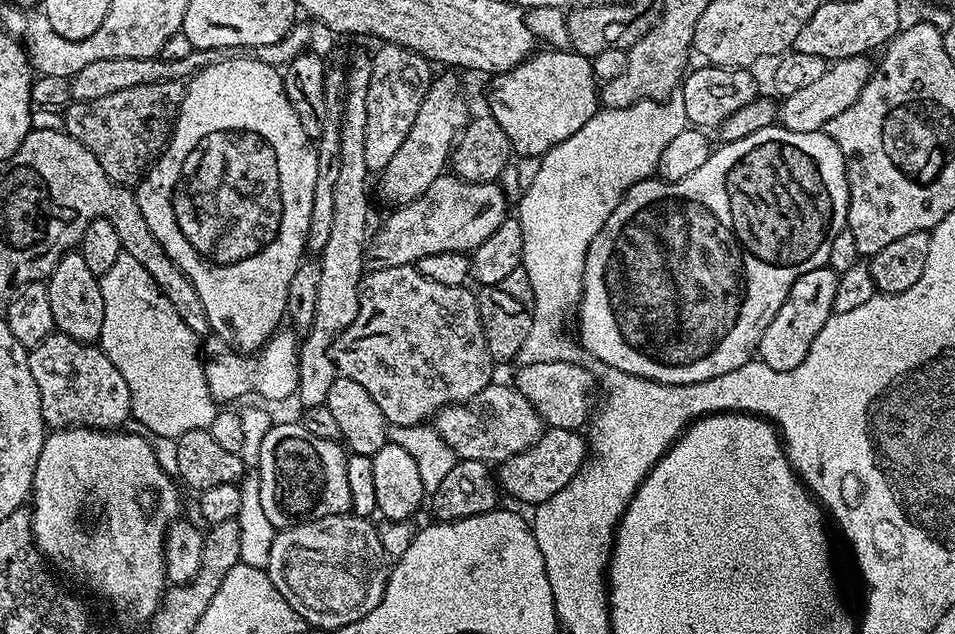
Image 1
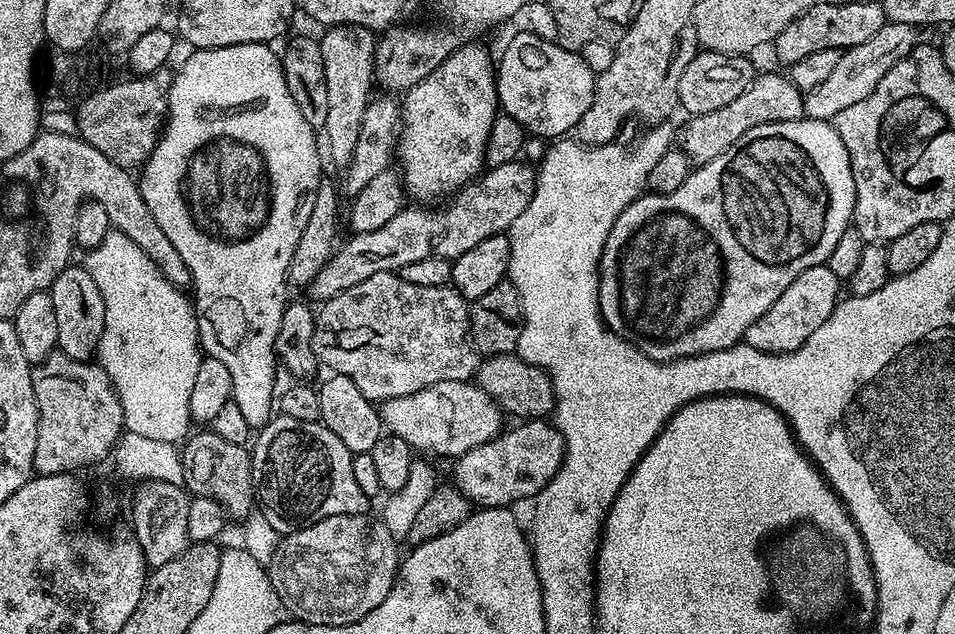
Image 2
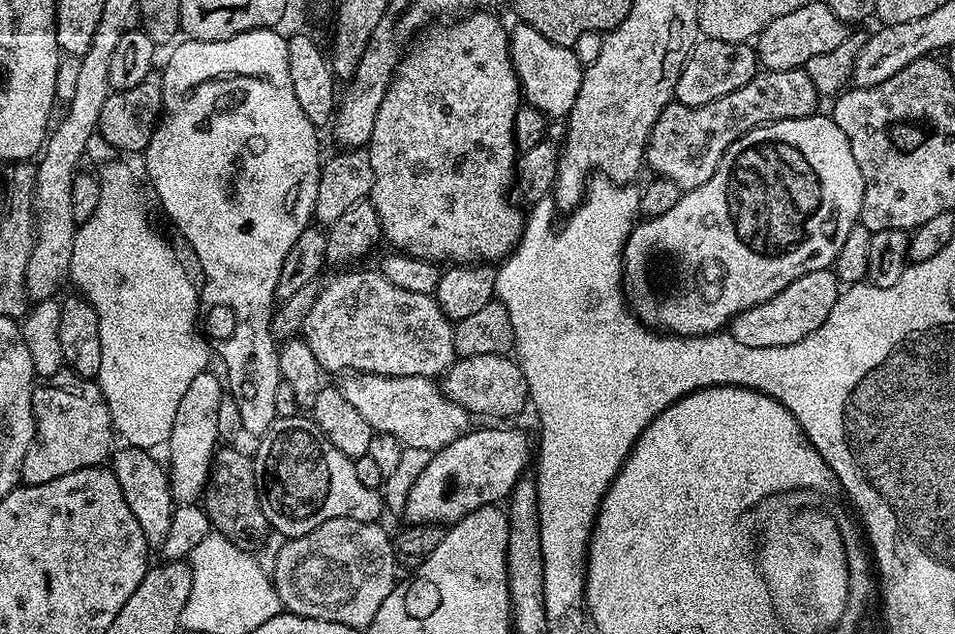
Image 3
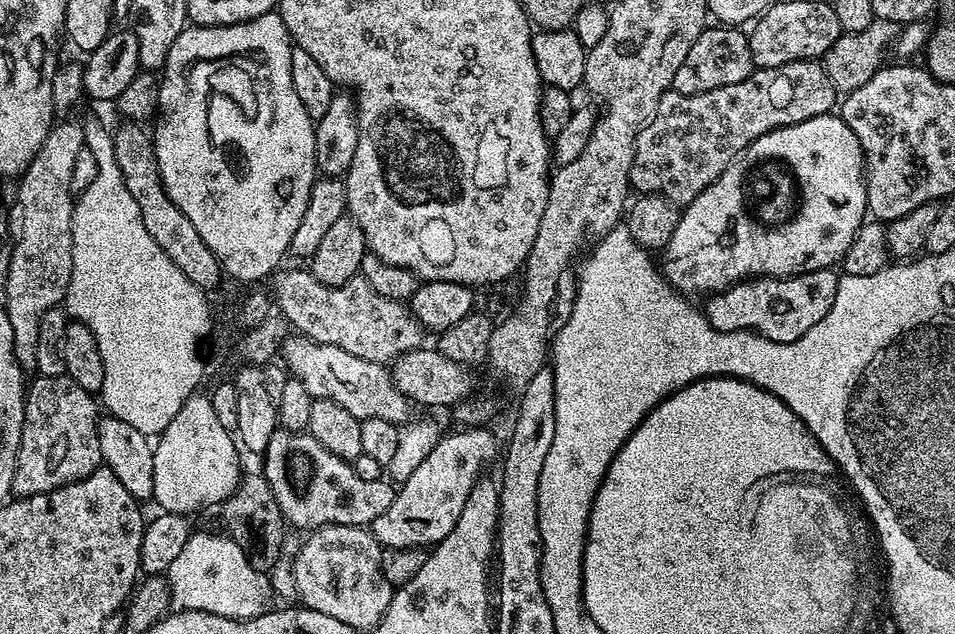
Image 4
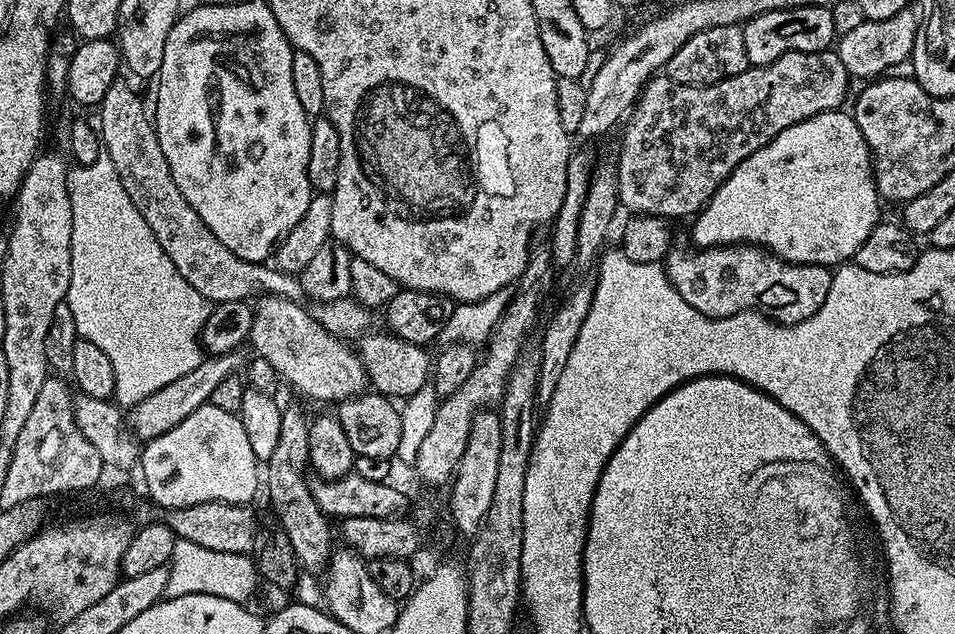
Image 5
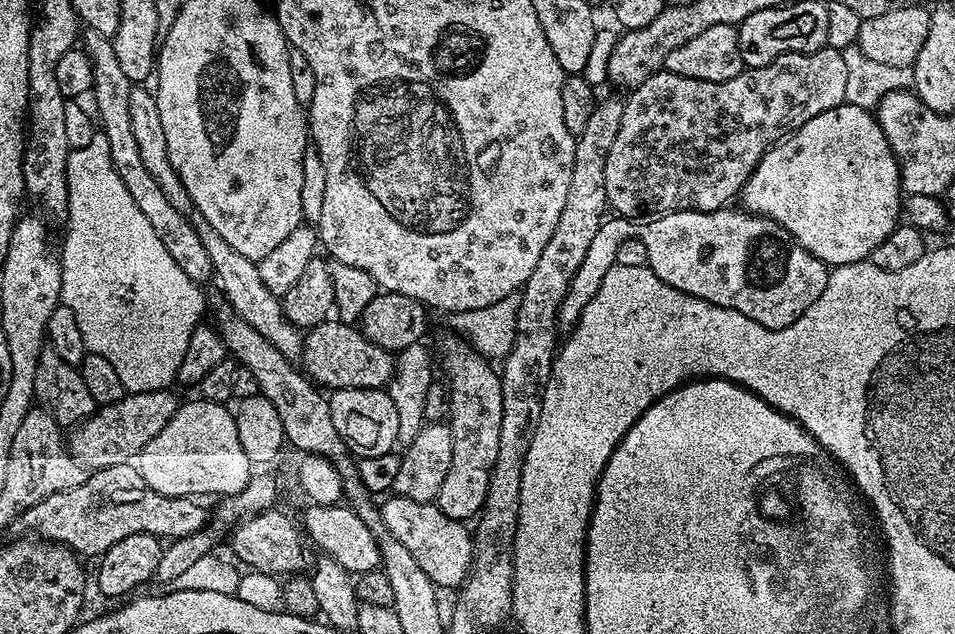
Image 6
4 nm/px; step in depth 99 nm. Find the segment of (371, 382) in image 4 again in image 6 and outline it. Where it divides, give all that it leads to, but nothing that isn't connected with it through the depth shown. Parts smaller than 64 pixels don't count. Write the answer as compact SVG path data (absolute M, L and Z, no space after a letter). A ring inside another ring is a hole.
M196 214L191 217L191 221L198 230L198 238L202 238L202 246L206 246L206 254L210 254L214 278L220 282L235 315L250 322L250 326L254 326L254 330L258 330L258 334L262 334L262 338L266 338L266 342L273 344L283 356L299 357L304 351L305 337L301 329L284 319L281 297L266 288L266 282L262 282L262 277L258 274L257 261L238 254L238 250L234 250L234 246L230 246L230 242L226 242L226 238L222 238L222 234L218 234L218 230L206 222L206 218Z

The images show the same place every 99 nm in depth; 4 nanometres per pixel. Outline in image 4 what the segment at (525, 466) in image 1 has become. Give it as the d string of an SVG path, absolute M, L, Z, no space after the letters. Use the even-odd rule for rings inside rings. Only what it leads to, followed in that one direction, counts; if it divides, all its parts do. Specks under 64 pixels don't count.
M468 426L463 430L456 430L460 432L452 432L449 436L446 434L441 435L437 444L434 446L434 450L430 450L430 454L426 454L424 461L418 465L418 470L414 470L414 474L410 474L408 480L403 481L396 488L396 497L394 502L390 502L390 506L387 510L382 510L382 514L372 517L372 522L370 525L370 531L372 532L374 538L378 543L380 543L381 549L385 548L423 548L425 550L431 549L433 546L440 544L442 538L446 538L446 534L450 534L450 530L454 530L454 522L458 522L458 517L462 515L462 506L466 506L466 498L470 498L470 490L474 490L476 481L481 479L484 467L491 462L492 459L497 459L498 448L496 452L496 436L492 432L487 432L487 427L484 426Z

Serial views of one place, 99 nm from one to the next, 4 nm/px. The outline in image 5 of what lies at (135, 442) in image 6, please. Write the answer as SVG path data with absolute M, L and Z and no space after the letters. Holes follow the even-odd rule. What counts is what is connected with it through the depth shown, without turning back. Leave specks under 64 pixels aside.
M237 350L222 354L221 356L211 356L201 359L200 365L190 374L182 374L175 382L170 382L170 386L164 386L162 390L156 390L150 394L150 398L142 398L134 407L127 409L126 424L137 441L147 442L166 434L166 430L174 430L178 422L190 418L194 410L198 410L202 405L209 403L214 394L214 389L222 382L222 378L235 376L245 367L246 356L243 351Z

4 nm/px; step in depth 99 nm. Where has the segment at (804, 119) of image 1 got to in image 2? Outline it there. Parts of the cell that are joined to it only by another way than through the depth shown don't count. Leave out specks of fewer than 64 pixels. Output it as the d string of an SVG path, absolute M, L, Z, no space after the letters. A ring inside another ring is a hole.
M885 22L882 30L874 34L862 46L845 48L838 58L838 66L822 82L822 86L814 86L804 98L804 114L810 120L827 120L831 122L835 116L842 114L846 106L854 106L854 102L862 102L862 98L870 98L870 90L882 82L882 74L890 70L890 66L898 66L906 54L910 54L921 43L917 25L894 24Z

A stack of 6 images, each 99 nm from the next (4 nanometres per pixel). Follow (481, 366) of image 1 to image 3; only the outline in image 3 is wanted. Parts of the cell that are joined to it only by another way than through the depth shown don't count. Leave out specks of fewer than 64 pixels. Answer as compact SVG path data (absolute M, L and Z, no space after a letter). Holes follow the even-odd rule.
M378 270L348 272L321 287L302 329L302 339L310 346L325 373L359 374L369 372L379 376L426 376L440 378L458 359L454 346L454 324L438 306L435 295L414 294L394 286Z

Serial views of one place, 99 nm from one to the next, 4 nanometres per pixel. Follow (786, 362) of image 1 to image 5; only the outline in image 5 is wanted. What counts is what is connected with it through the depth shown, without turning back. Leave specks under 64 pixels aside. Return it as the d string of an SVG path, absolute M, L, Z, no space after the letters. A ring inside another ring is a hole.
M726 244L699 250L688 248L676 246L668 252L666 271L672 288L678 290L678 294L682 294L682 298L686 298L686 302L690 302L694 310L707 316L722 318L739 312L759 312L778 324L797 324L814 315L818 306L826 302L826 294L830 294L832 272L823 264L791 264L781 256L775 256L767 248L754 244Z

